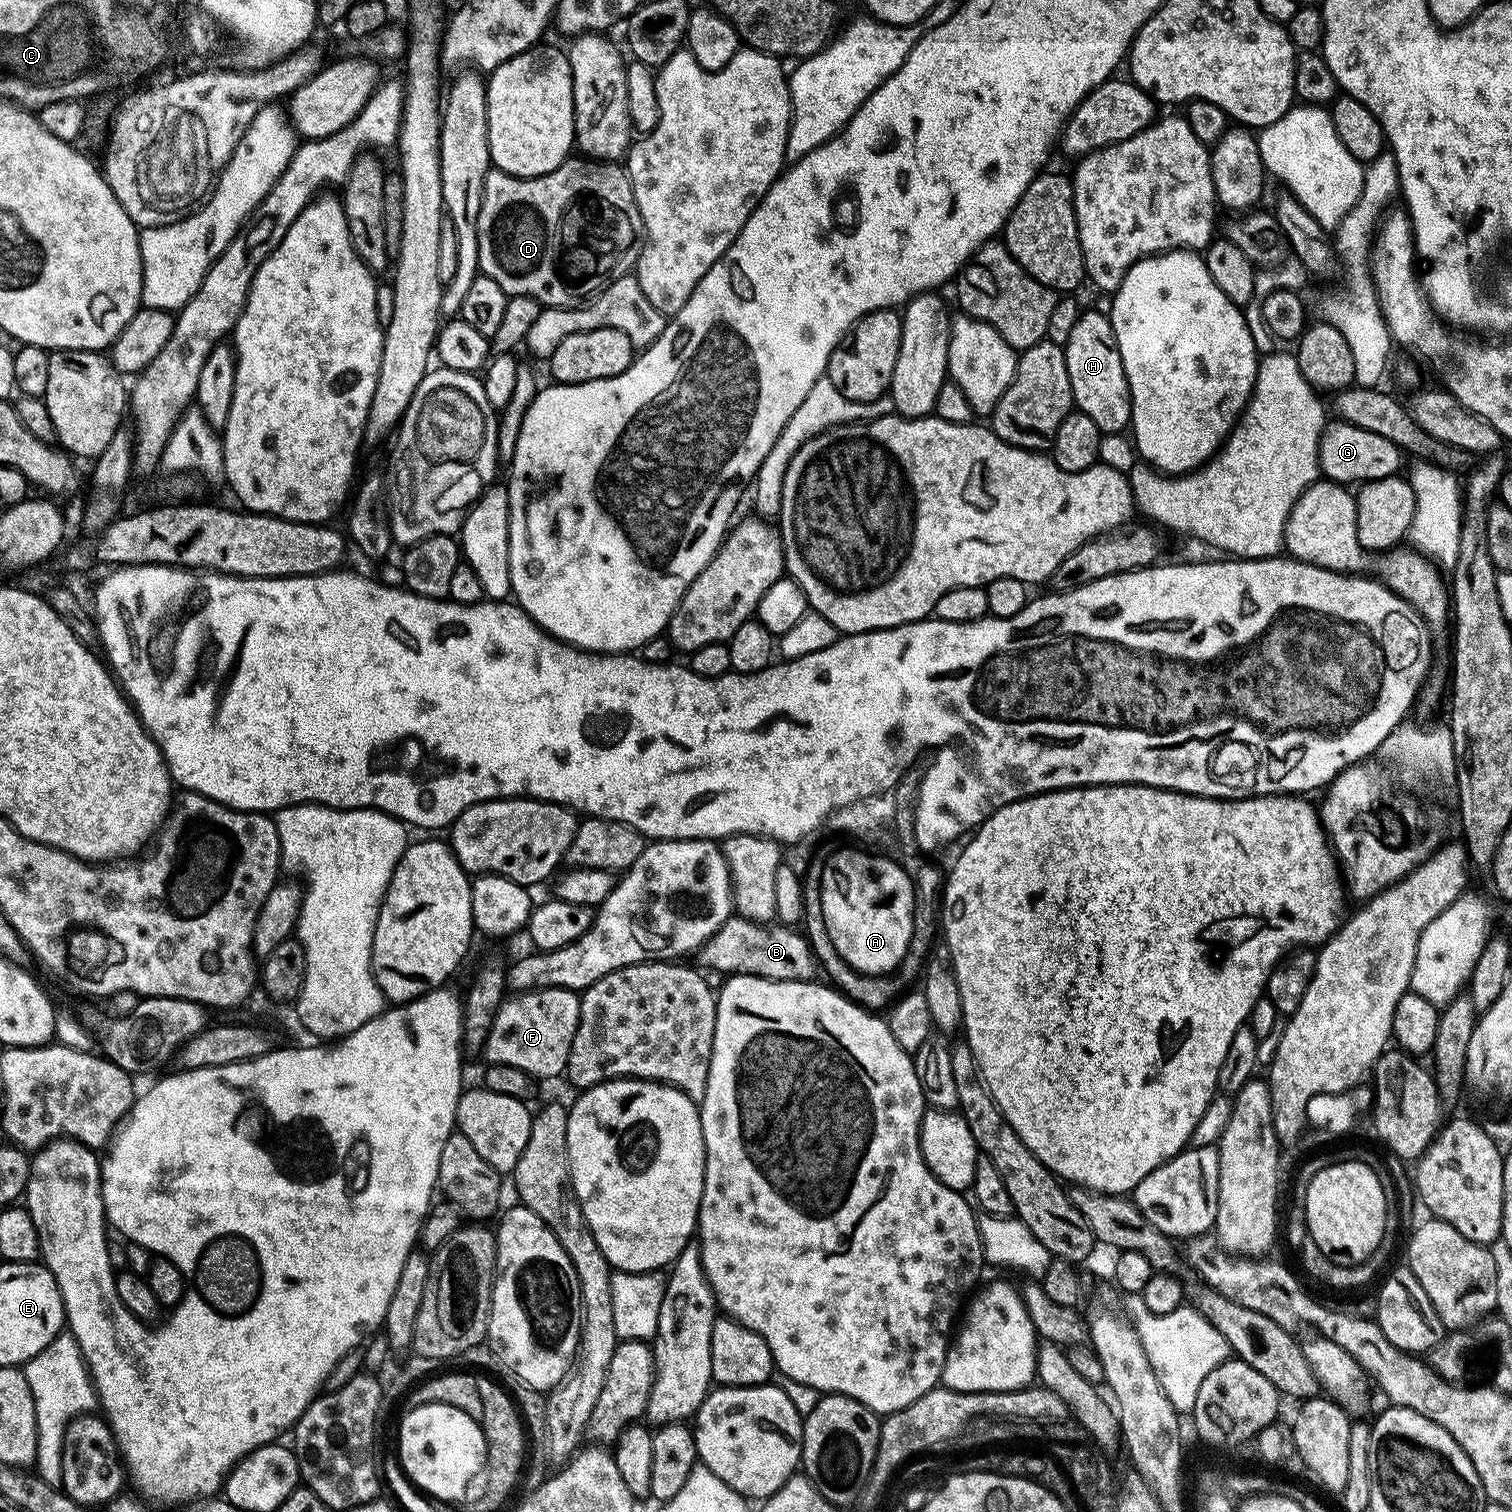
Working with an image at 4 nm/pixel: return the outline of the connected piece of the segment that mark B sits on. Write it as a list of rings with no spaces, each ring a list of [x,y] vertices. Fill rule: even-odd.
[[[739,914],[728,917],[698,949],[699,967],[737,976],[761,976],[767,980],[810,980],[818,976],[818,965],[803,931],[779,922],[759,924]],[[704,967],[704,968],[703,968]]]

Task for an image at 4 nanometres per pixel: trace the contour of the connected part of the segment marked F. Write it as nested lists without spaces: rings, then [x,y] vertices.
[[[538,988],[531,992],[509,995],[500,1001],[496,1009],[488,1037],[482,1049],[482,1056],[488,1064],[505,1064],[518,1066],[518,1070],[526,1070],[533,1078],[540,1076],[556,1076],[568,1066],[570,1046],[574,1042],[574,1034],[580,1021],[580,996],[568,988]]]

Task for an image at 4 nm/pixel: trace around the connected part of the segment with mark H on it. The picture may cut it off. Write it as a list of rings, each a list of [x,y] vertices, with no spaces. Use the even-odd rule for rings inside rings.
[[[1081,311],[1078,322],[1074,322],[1074,330],[1070,330],[1070,338],[1062,347],[1066,358],[1066,374],[1070,374],[1073,405],[1094,418],[1094,426],[1098,426],[1101,433],[1123,433],[1132,419],[1132,395],[1128,393],[1128,379],[1114,338],[1111,319],[1105,313],[1103,316],[1100,312]]]

